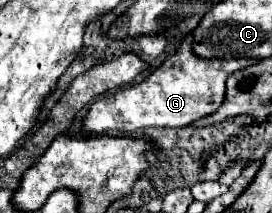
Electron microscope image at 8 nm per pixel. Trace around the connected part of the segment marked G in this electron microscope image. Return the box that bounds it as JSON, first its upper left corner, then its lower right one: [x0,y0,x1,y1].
[83,34,249,134]

